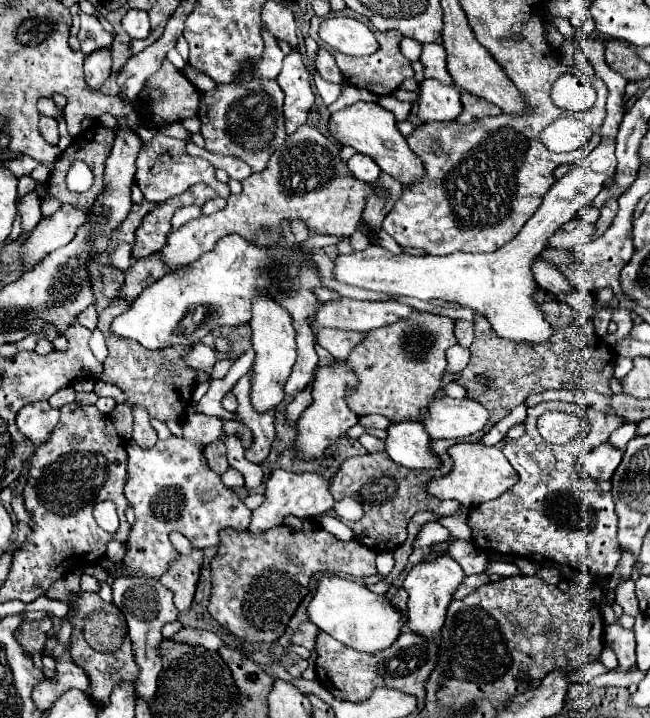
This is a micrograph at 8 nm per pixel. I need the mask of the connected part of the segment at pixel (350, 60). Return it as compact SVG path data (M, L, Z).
M314 16L312 20L310 20L310 36L318 42L320 48L328 50L328 52L334 56L334 60L336 60L340 72L344 74L344 80L350 82L352 86L364 88L364 90L372 90L372 94L378 94L378 96L386 96L386 94L392 94L394 90L398 90L398 86L402 84L402 80L414 76L414 70L412 70L412 66L410 66L410 60L404 58L402 52L400 52L400 40L402 40L404 36L402 36L398 30L376 32L378 42L380 42L380 50L378 50L376 54L372 54L372 56L354 58L354 56L346 56L346 54L340 54L340 52L336 52L336 50L330 50L330 48L318 38L318 26L320 26L323 19L324 17Z

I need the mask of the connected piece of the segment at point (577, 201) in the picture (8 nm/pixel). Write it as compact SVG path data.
M615 139L602 140L600 146L592 150L582 162L574 164L574 168L564 178L554 182L540 208L524 224L518 236L492 254L452 252L448 256L394 256L388 250L370 244L362 252L352 252L348 256L336 258L336 280L376 292L414 296L428 302L456 302L460 306L470 306L472 310L484 314L490 320L492 330L496 330L496 334L500 334L502 338L516 342L528 340L532 344L546 342L552 336L552 330L544 314L540 314L538 304L532 300L532 294L536 292L536 282L530 270L532 260L546 248L548 238L562 224L570 222L582 208L586 208L588 202L596 198L596 194L604 186L604 180L612 178L612 174L616 172L615 147Z

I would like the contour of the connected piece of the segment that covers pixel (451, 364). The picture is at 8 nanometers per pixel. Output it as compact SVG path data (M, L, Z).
M452 346L452 348L448 348L446 350L446 378L450 380L450 382L454 382L454 374L458 374L466 364L468 364L468 358L470 358L470 354L468 354L468 348L462 348L462 346Z

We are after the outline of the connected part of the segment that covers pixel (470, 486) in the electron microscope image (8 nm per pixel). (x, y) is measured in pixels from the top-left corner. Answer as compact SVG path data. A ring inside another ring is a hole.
M524 424L514 426L508 436L504 440L500 440L494 446L484 446L480 442L460 442L454 444L448 454L454 460L454 468L450 470L450 474L446 474L444 478L432 480L428 484L428 494L440 498L440 500L458 500L464 508L474 508L480 506L482 502L494 500L498 496L502 496L508 488L512 488L518 482L518 474L516 470L510 466L508 458L502 454L502 448L506 446L508 440L516 440L520 434L524 434Z

